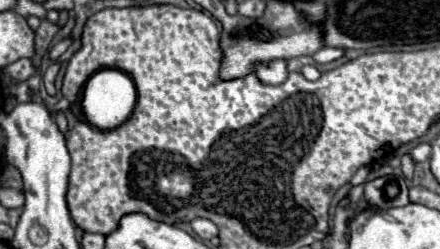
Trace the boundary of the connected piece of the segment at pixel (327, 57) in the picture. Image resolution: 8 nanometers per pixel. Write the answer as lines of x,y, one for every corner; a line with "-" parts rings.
321,48
321,50
317,50
317,52
313,54
313,58
315,58
315,62
325,64
325,62
333,62
333,60
341,58
343,52
345,52
345,50
339,50
339,48

